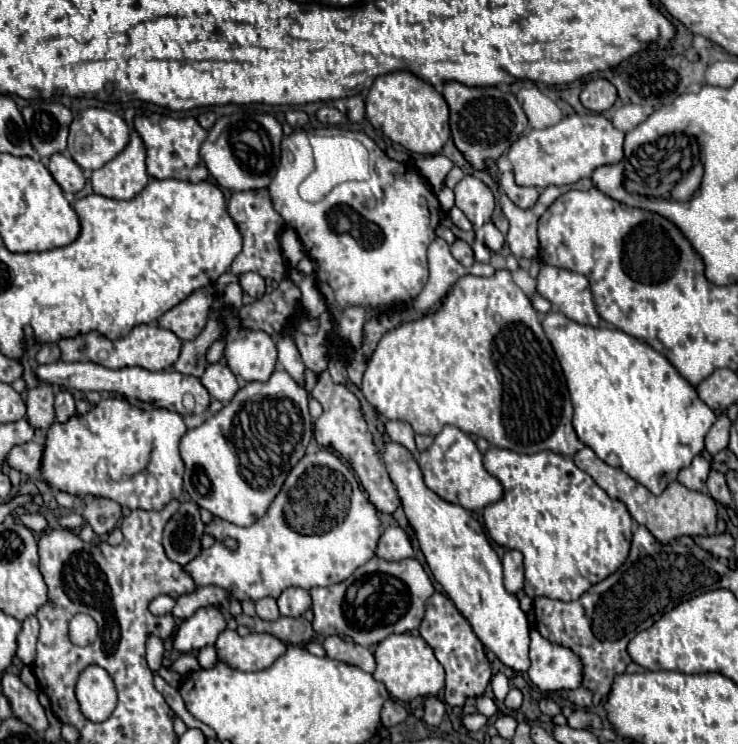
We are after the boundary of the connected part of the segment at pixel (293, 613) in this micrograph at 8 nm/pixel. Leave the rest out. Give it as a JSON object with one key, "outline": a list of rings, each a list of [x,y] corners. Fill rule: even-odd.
{"outline":[[[289,587],[281,593],[281,597],[277,599],[279,611],[285,617],[301,617],[309,607],[311,607],[311,597],[307,589],[301,587]]]}

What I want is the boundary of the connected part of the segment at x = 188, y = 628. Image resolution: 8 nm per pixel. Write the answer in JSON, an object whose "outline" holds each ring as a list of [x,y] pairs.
{"outline":[[[217,607],[199,609],[191,619],[185,619],[177,627],[173,635],[173,649],[181,653],[195,653],[205,645],[215,645],[217,635],[225,631],[225,627],[225,617]]]}

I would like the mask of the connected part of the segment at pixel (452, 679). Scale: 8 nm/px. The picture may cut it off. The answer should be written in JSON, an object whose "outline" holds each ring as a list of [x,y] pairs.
{"outline":[[[433,593],[427,599],[427,613],[421,621],[421,637],[433,647],[437,661],[447,671],[447,685],[445,685],[445,703],[451,707],[465,705],[469,697],[483,695],[485,687],[491,681],[491,665],[483,651],[481,641],[473,633],[467,619],[457,611],[457,607],[451,603],[449,597],[441,593]]]}

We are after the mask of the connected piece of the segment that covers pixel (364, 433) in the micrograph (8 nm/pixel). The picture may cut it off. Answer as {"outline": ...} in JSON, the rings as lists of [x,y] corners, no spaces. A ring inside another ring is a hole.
{"outline":[[[323,371],[317,379],[317,385],[311,393],[321,405],[323,405],[323,413],[321,417],[315,421],[315,441],[323,447],[331,447],[335,449],[355,471],[361,487],[365,489],[369,501],[377,507],[379,513],[389,513],[393,515],[397,505],[399,505],[399,497],[397,491],[385,471],[383,459],[379,449],[373,445],[373,437],[367,429],[367,423],[361,415],[361,407],[359,407],[359,399],[345,387],[345,385],[335,385],[329,377],[329,371]]]}

